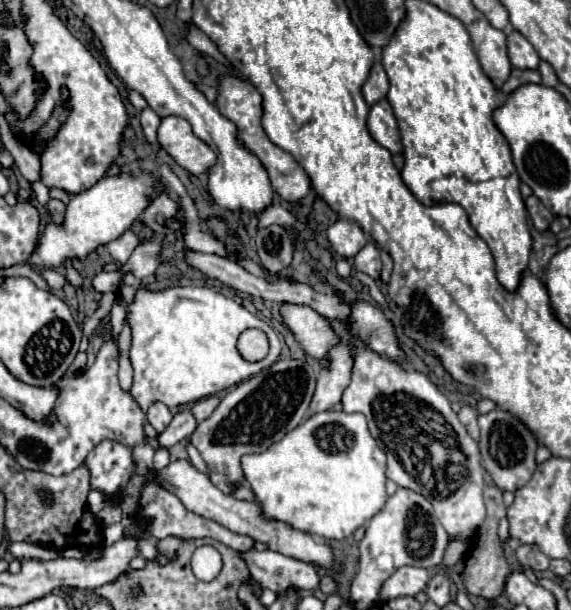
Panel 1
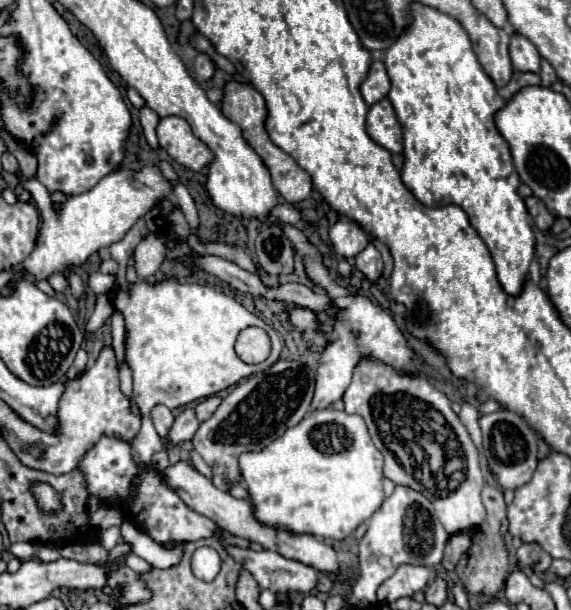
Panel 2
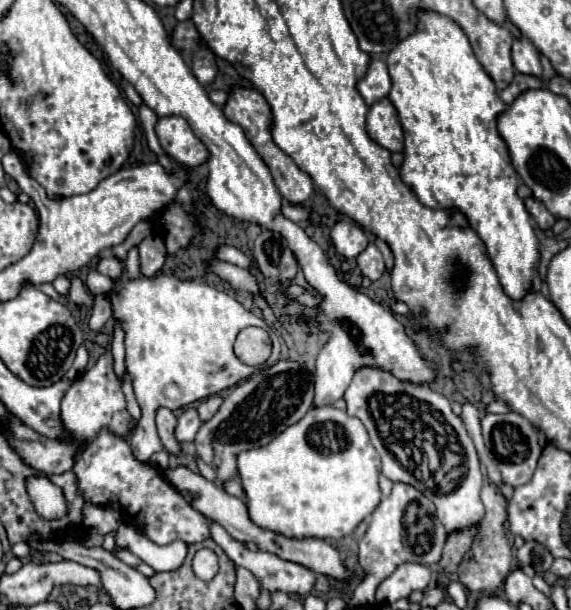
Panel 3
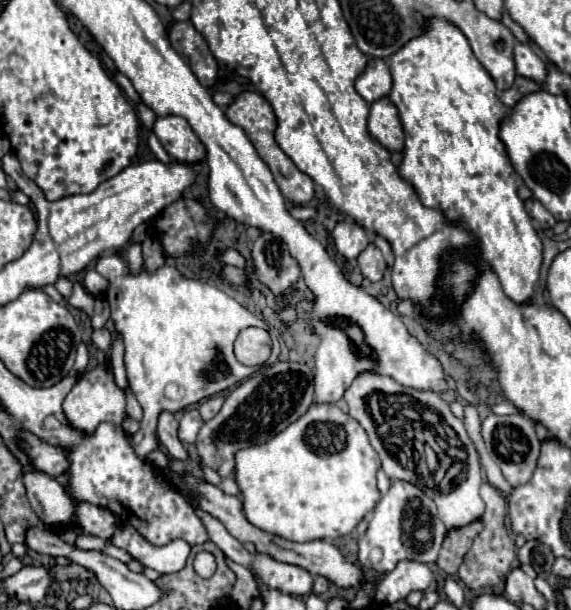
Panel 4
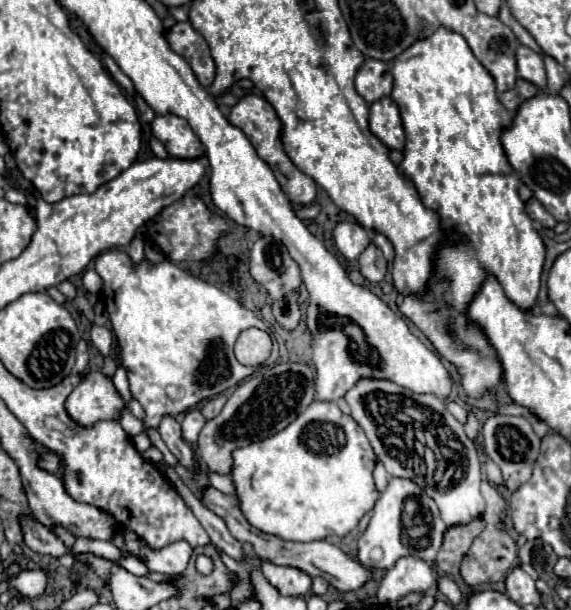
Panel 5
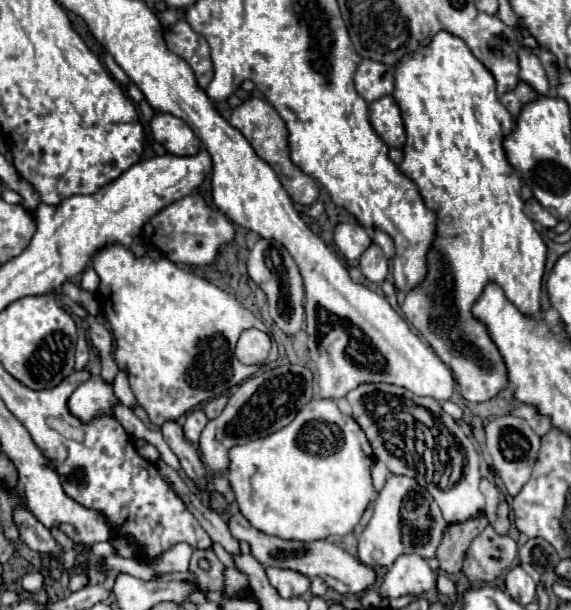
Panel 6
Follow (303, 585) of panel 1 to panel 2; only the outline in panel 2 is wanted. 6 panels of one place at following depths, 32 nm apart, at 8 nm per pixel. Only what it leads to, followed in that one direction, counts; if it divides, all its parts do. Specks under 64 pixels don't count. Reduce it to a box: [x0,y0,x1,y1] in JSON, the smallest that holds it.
[224,544,318,594]

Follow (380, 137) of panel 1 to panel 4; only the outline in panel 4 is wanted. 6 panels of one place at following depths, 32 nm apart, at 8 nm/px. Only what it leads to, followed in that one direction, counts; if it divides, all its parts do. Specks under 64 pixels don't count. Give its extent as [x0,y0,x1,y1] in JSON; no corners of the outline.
[368,98,404,152]

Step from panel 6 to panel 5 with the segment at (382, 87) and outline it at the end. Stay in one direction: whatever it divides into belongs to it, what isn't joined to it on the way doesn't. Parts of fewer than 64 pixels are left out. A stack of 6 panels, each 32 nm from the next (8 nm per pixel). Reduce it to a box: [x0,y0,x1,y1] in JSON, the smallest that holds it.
[356,60,392,102]

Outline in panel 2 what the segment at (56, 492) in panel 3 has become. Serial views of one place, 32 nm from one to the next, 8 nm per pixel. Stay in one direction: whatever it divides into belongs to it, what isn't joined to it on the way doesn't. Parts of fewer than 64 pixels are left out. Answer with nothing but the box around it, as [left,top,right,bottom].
[32,484,60,512]

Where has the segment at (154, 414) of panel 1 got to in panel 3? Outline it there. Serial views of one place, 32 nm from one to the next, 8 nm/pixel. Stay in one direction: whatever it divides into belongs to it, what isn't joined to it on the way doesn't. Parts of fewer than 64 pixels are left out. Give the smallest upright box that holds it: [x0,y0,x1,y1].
[156,408,180,454]

